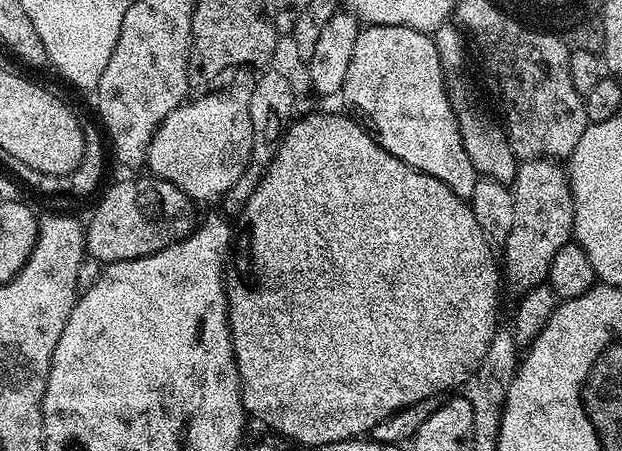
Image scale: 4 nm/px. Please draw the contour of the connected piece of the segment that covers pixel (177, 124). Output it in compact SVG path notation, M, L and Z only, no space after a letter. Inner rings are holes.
M229 86L226 90L214 89L212 92L194 97L177 107L175 112L165 115L160 126L153 131L147 155L148 173L154 179L170 182L198 203L208 198L217 198L241 181L243 170L247 168L252 156L251 114L248 112L250 87Z

